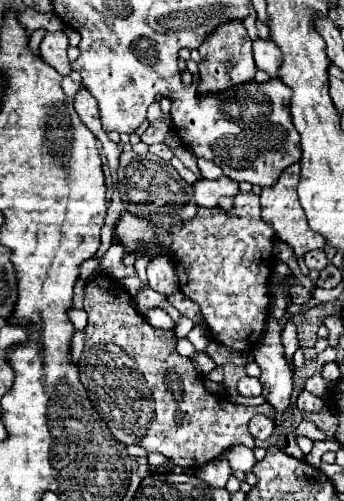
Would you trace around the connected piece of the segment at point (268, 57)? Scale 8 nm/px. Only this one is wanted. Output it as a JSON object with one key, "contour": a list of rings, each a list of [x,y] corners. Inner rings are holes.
{"contour":[[[254,39],[252,49],[254,49],[256,67],[266,71],[270,77],[278,77],[278,69],[280,69],[280,61],[282,61],[282,53],[280,53],[278,45],[272,43],[270,39]]]}

